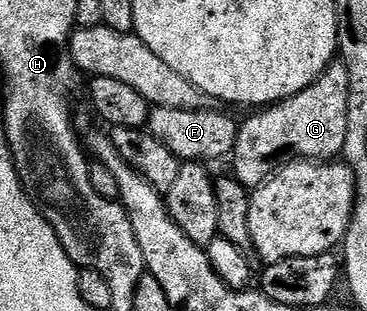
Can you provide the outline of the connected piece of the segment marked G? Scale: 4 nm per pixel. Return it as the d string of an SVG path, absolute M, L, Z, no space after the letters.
M333 62L301 94L256 112L256 116L240 123L233 153L233 175L248 190L258 188L271 179L276 169L292 160L331 162L342 153L345 125L349 123L349 70L341 62Z

